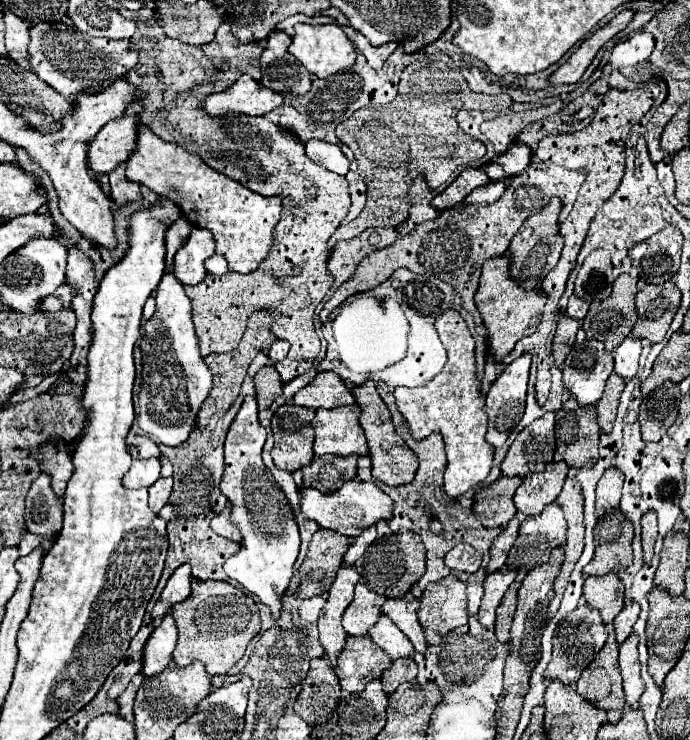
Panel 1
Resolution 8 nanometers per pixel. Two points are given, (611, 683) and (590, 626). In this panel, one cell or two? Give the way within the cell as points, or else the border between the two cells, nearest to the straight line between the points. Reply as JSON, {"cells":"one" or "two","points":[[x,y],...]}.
{"cells":"two","points":[[575,684],[578,682],[580,675],[582,675],[582,671],[596,658],[596,655],[600,653],[602,647],[606,644],[608,634],[605,624]]}

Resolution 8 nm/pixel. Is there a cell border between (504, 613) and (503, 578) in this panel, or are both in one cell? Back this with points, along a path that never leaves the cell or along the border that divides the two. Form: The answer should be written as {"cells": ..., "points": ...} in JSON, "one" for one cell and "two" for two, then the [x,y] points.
{"cells":"two","points":[[494,629],[496,609],[500,606],[504,593],[517,580]]}

